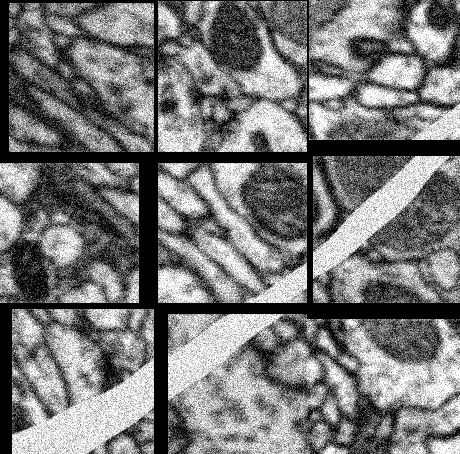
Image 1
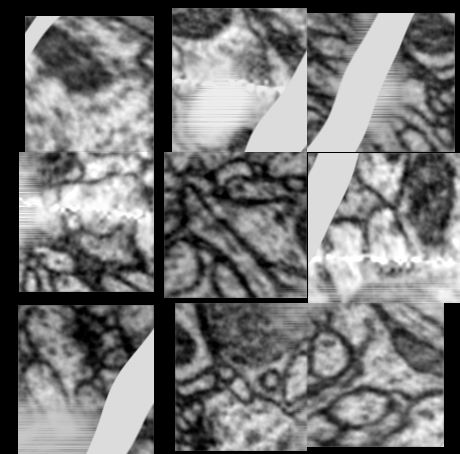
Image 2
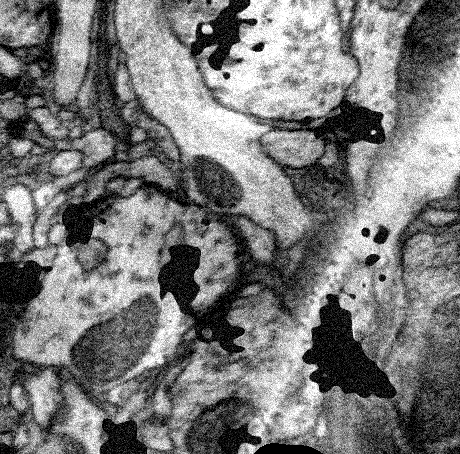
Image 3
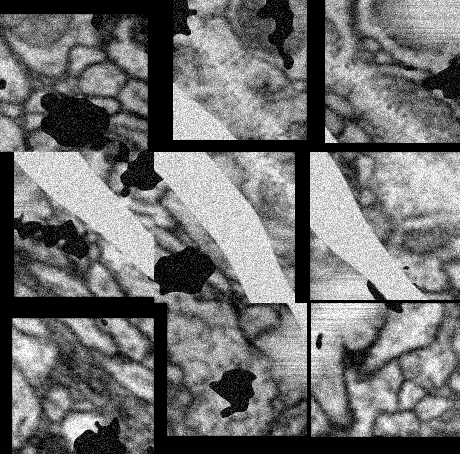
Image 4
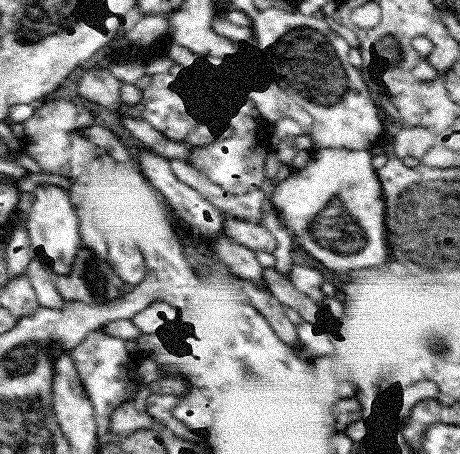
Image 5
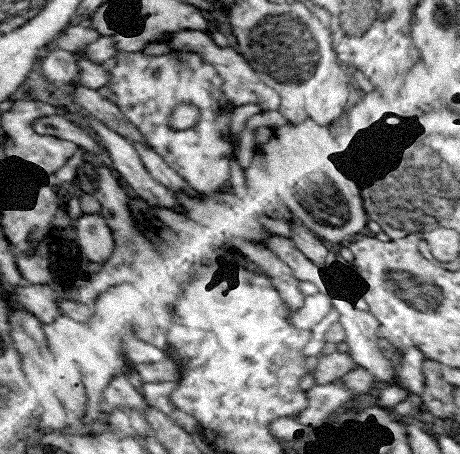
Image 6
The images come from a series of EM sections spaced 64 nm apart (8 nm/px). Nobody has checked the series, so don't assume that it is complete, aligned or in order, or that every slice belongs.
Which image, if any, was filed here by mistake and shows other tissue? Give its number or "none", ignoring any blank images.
3

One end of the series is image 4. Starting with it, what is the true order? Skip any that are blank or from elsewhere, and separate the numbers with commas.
4, 1, 6, 5, 2

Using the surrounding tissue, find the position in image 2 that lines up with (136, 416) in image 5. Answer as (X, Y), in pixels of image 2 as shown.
(94, 391)

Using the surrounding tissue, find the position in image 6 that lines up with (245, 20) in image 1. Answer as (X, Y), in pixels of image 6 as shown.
(301, 29)

